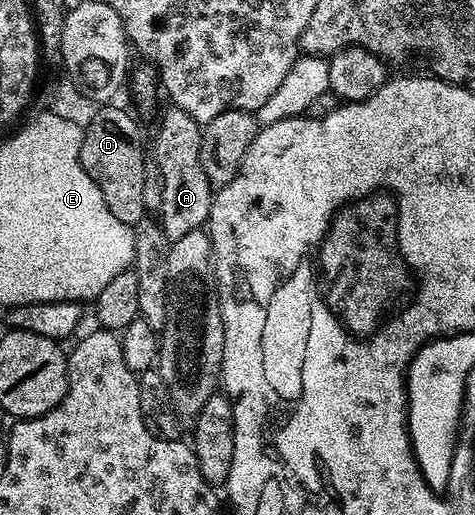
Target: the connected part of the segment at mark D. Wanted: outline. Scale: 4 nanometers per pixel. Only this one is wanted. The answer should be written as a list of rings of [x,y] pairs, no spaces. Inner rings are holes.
[[[104,105],[100,111],[84,127],[84,140],[80,150],[82,169],[102,189],[102,197],[118,217],[118,221],[136,225],[140,218],[146,215],[142,201],[142,185],[144,184],[144,157],[146,148],[140,140],[140,127],[116,105]]]

